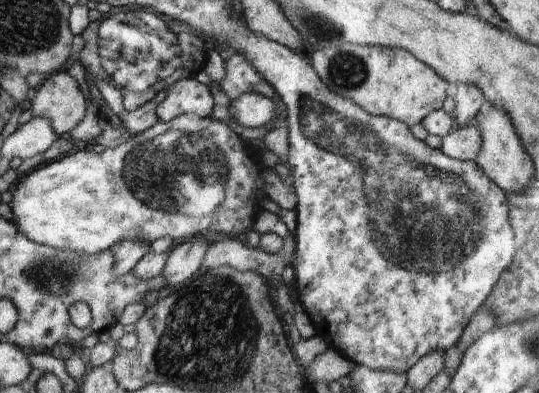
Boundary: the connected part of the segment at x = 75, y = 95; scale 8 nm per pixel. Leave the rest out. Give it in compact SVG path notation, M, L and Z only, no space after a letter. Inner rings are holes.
M66 71L48 75L30 94L28 106L33 117L49 118L57 135L65 137L83 120L85 114L85 100L75 80L67 76Z

